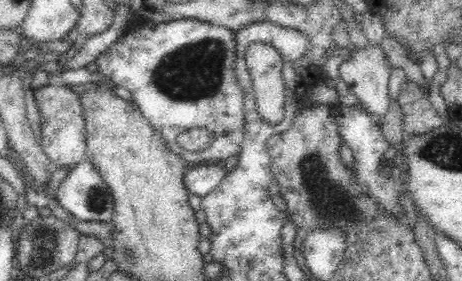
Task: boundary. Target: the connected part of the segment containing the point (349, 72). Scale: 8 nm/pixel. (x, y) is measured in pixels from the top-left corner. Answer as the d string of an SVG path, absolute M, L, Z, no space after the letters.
M370 44L363 45L362 49L354 50L352 56L339 66L339 76L346 83L353 95L359 99L362 110L377 124L381 124L387 111L389 111L389 76L390 67L384 58L381 47L373 47Z

